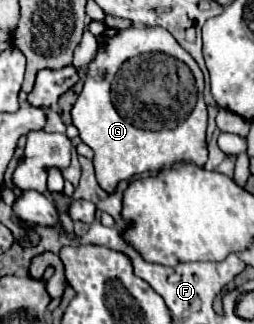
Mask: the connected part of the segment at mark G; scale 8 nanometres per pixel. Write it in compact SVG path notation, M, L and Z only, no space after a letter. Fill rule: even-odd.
M88 21L86 28L95 33L99 43L105 43L97 51L97 59L91 63L89 73L107 73L103 79L87 77L77 103L73 105L71 117L79 129L79 137L93 151L95 177L99 185L111 193L119 181L131 179L143 171L159 171L161 167L171 167L175 161L193 161L203 165L207 161L207 105L203 99L204 75L195 59L175 41L175 37L161 27L145 29L123 29L115 37L105 39L105 25Z

